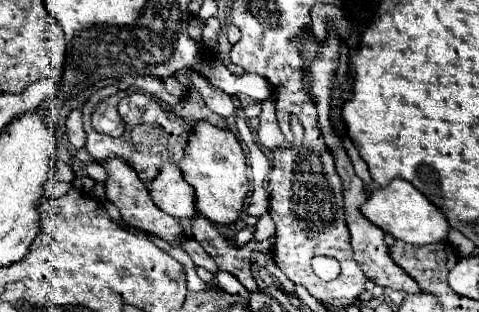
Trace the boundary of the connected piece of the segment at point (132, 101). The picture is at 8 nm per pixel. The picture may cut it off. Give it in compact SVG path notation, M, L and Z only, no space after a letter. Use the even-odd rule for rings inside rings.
M137 92L137 94L131 94L131 96L125 96L125 98L117 104L117 112L119 112L119 116L123 118L123 122L125 122L125 126L127 126L125 134L137 130L137 134L141 134L141 136L119 136L119 138L111 138L111 136L97 134L97 132L93 132L93 130L89 132L89 130L85 128L85 132L87 132L85 150L89 152L89 156L91 156L95 162L105 164L107 158L123 158L127 164L131 164L131 168L137 172L137 176L139 176L143 182L147 182L147 180L153 180L153 178L159 174L159 168L161 168L163 162L179 162L179 160L183 158L185 146L187 146L187 136L191 134L191 126L189 126L185 120L177 118L173 112L163 110L163 106L159 106L151 96L139 94L139 92Z

